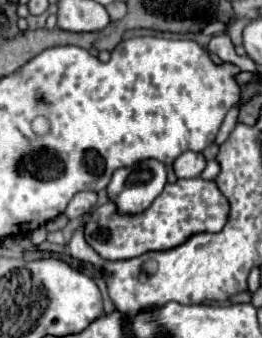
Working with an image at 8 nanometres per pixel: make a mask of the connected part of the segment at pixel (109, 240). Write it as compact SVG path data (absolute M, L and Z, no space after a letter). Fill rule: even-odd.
M197 177L197 179L177 179L175 183L167 183L163 193L143 213L121 215L113 201L107 201L105 205L97 207L93 211L93 215L91 215L91 221L87 221L85 239L103 259L107 259L107 261L123 261L123 259L139 257L139 255L143 255L147 251L167 251L167 249L179 247L189 237L193 237L197 233L219 233L225 227L227 219L229 219L229 201L219 191L215 181L205 181L201 177Z

